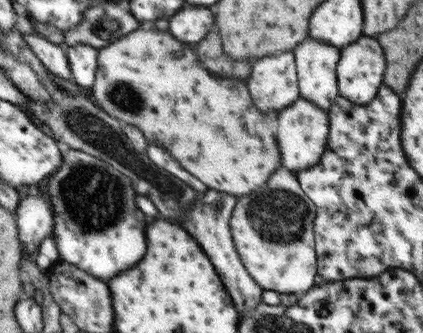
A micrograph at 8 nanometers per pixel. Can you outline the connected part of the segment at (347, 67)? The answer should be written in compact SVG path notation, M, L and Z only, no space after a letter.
M362 35L354 43L341 48L338 63L338 86L350 104L366 105L377 98L383 72L387 68L381 44L370 36Z

